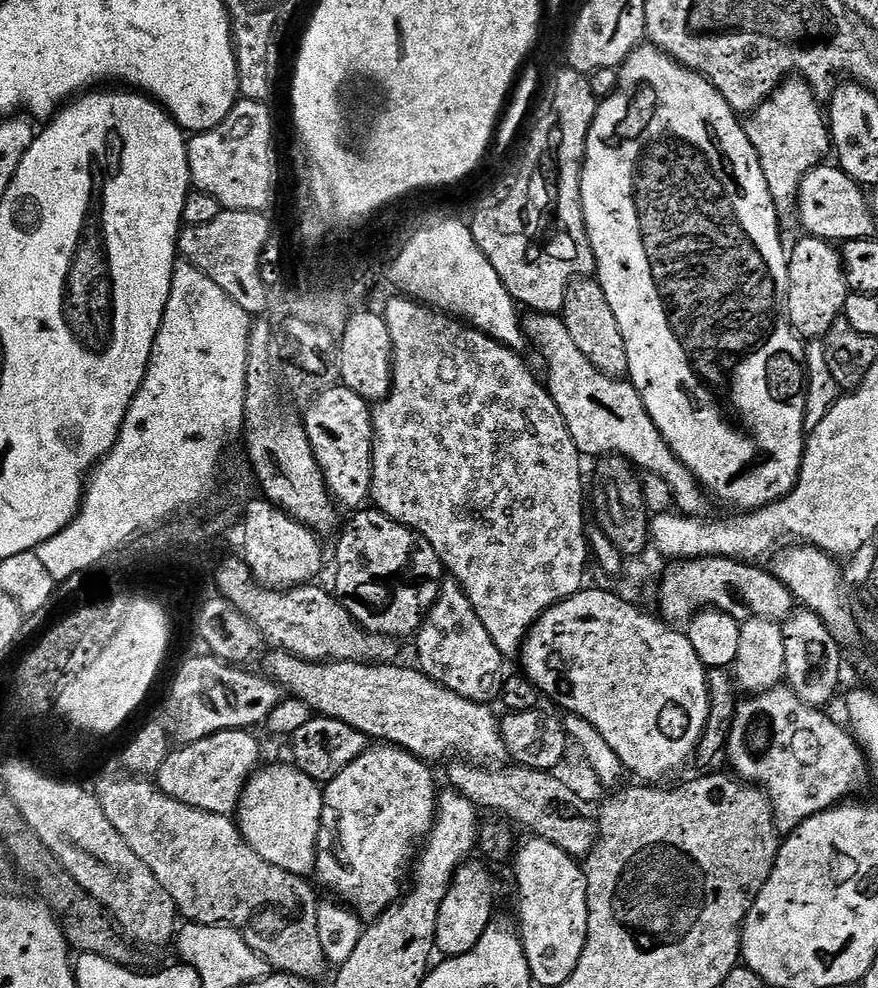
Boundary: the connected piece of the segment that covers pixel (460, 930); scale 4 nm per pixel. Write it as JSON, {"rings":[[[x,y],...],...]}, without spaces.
{"rings":[[[469,860],[455,872],[450,888],[439,906],[436,952],[444,958],[469,953],[494,919],[494,882],[491,874],[475,860]]]}

